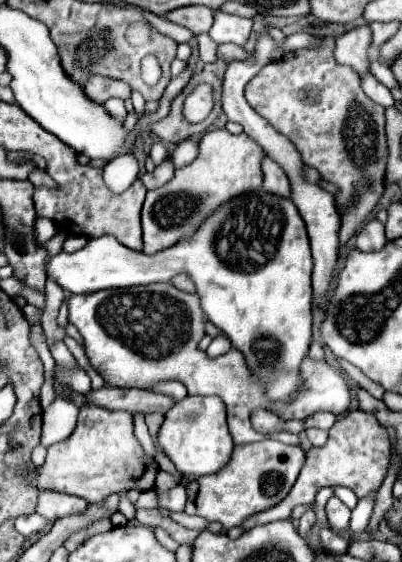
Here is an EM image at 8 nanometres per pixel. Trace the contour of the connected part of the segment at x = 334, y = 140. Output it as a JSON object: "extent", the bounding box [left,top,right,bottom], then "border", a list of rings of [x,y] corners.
{"extent":[245,39,385,249],"border":[[[317,39],[321,41],[317,47],[291,51],[283,59],[265,65],[247,83],[245,99],[275,131],[295,143],[305,165],[315,167],[325,181],[339,189],[335,195],[341,215],[339,243],[347,249],[385,191],[385,109],[363,95],[359,75],[351,67],[335,63],[335,39]]]}

